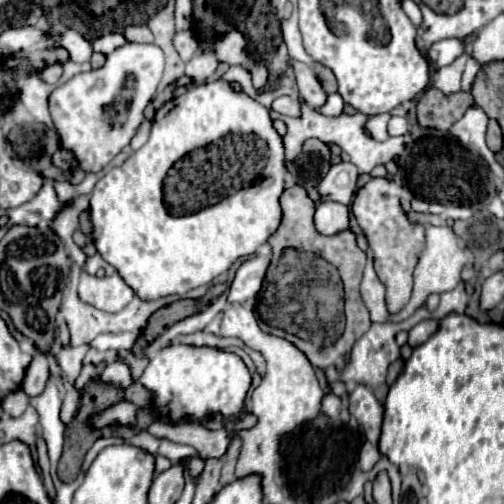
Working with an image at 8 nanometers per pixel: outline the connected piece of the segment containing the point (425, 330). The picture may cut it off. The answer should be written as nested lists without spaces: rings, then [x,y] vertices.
[[[429,320],[419,322],[419,324],[413,326],[411,332],[409,332],[409,344],[411,344],[411,346],[417,346],[417,344],[425,342],[427,338],[429,338]]]

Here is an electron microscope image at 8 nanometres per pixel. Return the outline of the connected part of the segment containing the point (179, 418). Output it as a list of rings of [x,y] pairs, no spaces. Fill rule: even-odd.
[[[171,344],[149,360],[141,384],[151,392],[151,410],[161,422],[205,422],[207,418],[223,416],[227,424],[245,410],[251,372],[233,352],[211,346]]]

